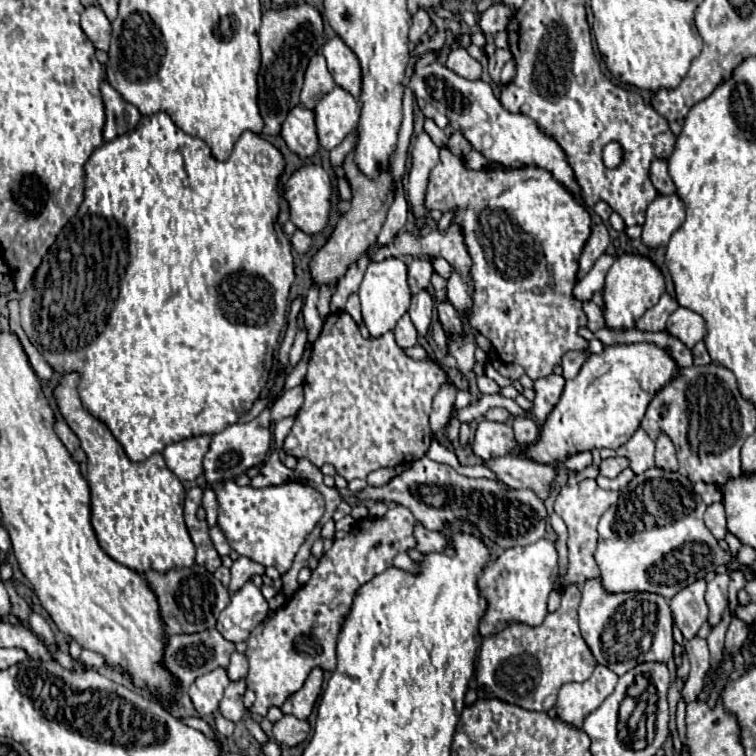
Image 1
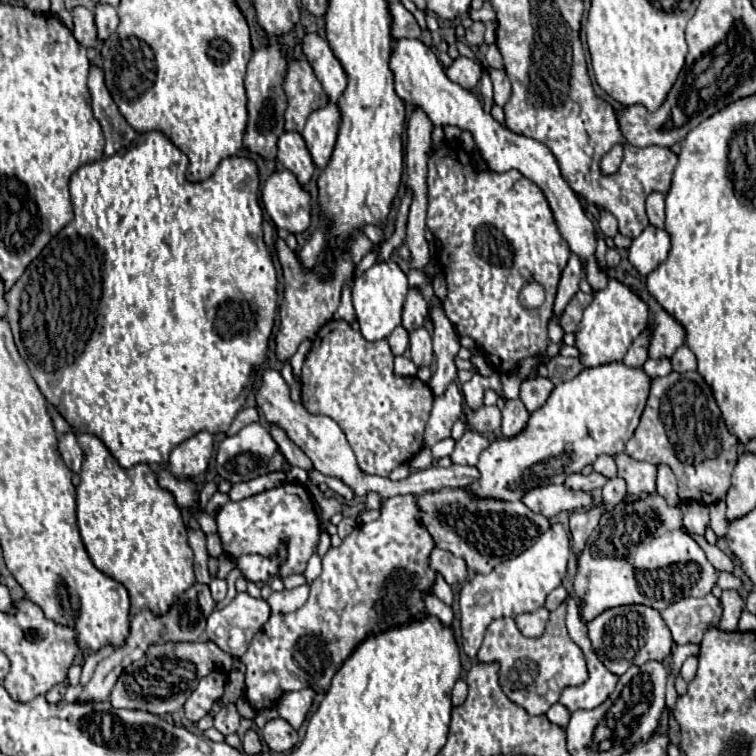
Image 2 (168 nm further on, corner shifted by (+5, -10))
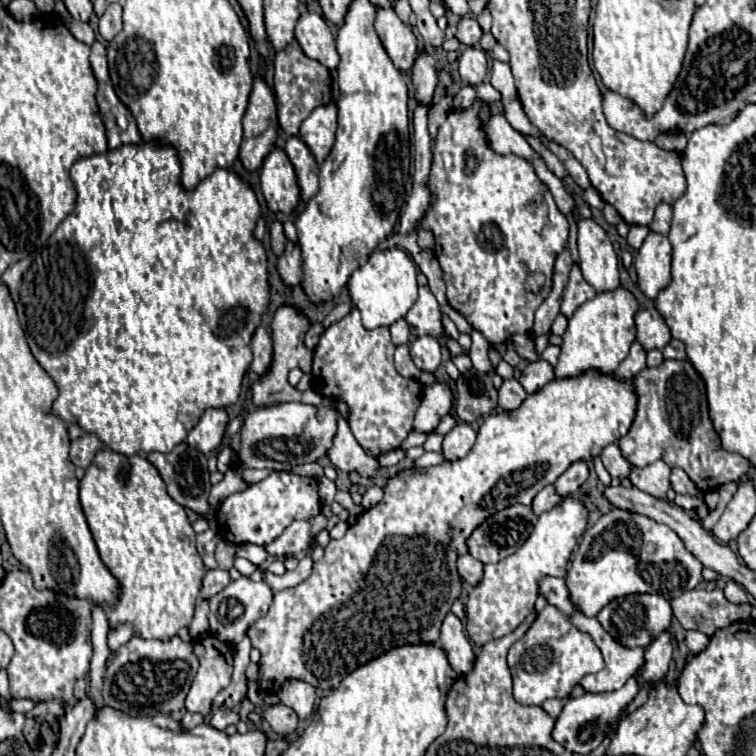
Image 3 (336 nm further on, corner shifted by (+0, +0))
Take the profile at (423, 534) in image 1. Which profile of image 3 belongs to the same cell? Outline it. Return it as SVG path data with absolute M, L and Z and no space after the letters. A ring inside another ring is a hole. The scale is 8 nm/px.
M464 553L462 557L458 557L456 561L456 567L458 567L458 573L462 579L466 579L470 585L476 585L482 577L482 563L476 561L474 557L470 557L470 553Z

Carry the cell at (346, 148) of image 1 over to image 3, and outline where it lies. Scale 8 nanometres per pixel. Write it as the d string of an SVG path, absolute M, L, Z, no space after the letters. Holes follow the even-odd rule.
M296 243L286 245L284 255L278 259L278 271L288 285L298 285L302 281L302 255Z

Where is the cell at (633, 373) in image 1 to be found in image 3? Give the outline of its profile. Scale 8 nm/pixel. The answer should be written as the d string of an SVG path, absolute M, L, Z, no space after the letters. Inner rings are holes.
M594 369L590 371L584 371L584 373L578 373L574 377L564 377L564 379L552 379L546 387L542 387L540 391L532 393L530 397L526 397L526 401L512 413L494 413L490 417L484 419L484 423L480 425L478 429L478 439L474 443L474 447L470 449L470 453L464 457L464 459L458 459L458 461L446 461L442 465L436 465L436 467L428 467L424 471L418 471L418 469L404 469L400 471L398 475L390 477L386 487L384 487L384 499L364 511L360 515L360 519L348 527L346 535L342 539L330 539L326 551L324 551L324 557L320 561L314 563L312 567L312 573L310 577L296 585L296 587L290 587L290 589L284 589L284 591L278 591L273 595L272 607L270 611L266 613L266 617L260 617L248 631L248 637L252 641L252 647L256 647L260 651L260 661L258 661L258 689L268 693L268 695L274 695L280 685L286 681L286 679L300 679L300 681L306 681L314 687L320 687L324 691L330 691L330 689L336 689L338 683L348 675L352 673L356 667L368 663L370 659L374 659L376 655L384 653L386 649L390 647L396 647L396 645L404 645L404 643L436 643L438 641L438 635L440 635L440 625L442 625L442 619L444 615L450 611L452 603L456 597L460 597L460 575L456 571L456 559L466 553L466 537L486 519L490 517L492 513L508 507L508 505L514 505L514 503L522 503L522 505L530 505L534 495L554 483L572 463L576 461L590 461L594 457L600 455L600 451L618 441L620 437L624 437L628 431L630 431L630 425L634 421L634 413L636 413L636 405L638 405L638 395L634 393L634 383L632 379L630 381L618 381L614 375L610 373L598 373Z

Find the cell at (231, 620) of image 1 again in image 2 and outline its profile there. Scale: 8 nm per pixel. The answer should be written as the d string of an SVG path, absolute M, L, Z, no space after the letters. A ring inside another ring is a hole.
M237 593L231 603L227 603L223 609L213 611L207 617L207 637L213 641L219 649L233 657L241 657L255 631L263 627L263 623L269 619L269 605L263 599L255 599L249 593ZM239 631L239 643L233 641L233 633Z

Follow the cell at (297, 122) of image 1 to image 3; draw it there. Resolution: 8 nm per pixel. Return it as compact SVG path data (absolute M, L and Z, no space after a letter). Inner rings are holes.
M290 137L284 147L286 155L290 157L300 185L300 197L304 201L312 199L318 191L318 163L310 153L308 145L300 137Z

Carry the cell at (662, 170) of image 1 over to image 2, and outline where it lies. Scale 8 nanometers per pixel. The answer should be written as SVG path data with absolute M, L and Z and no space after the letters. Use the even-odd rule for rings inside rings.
M653 193L647 199L647 217L649 223L657 229L663 229L665 223L665 195L661 193Z

